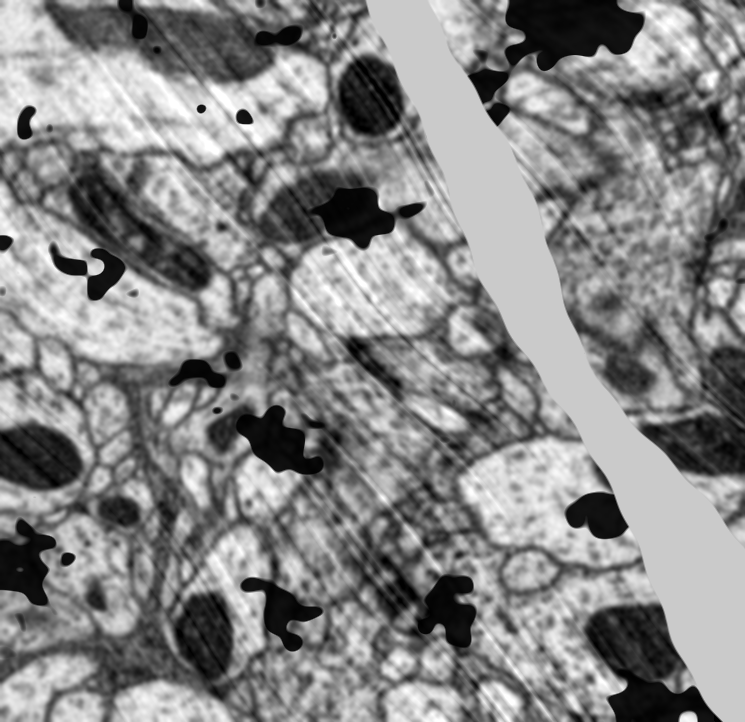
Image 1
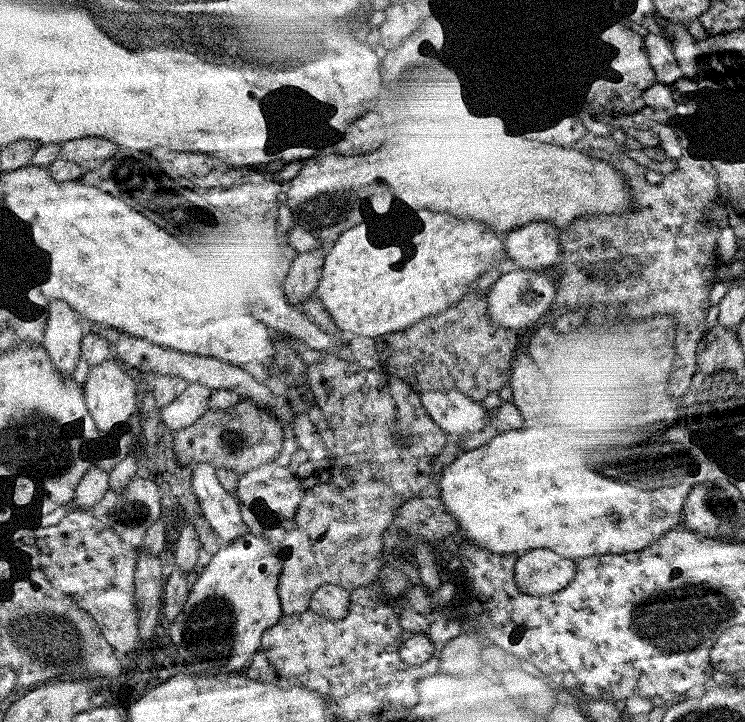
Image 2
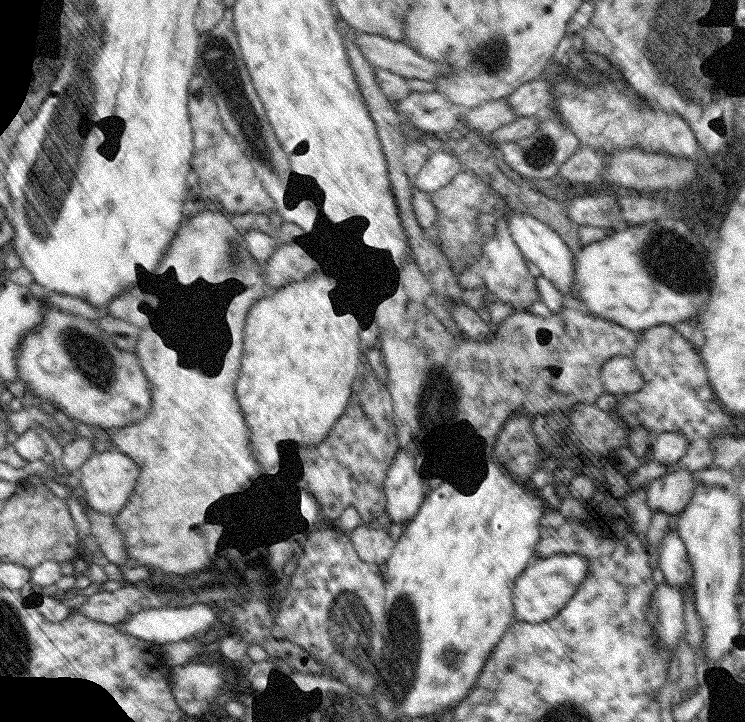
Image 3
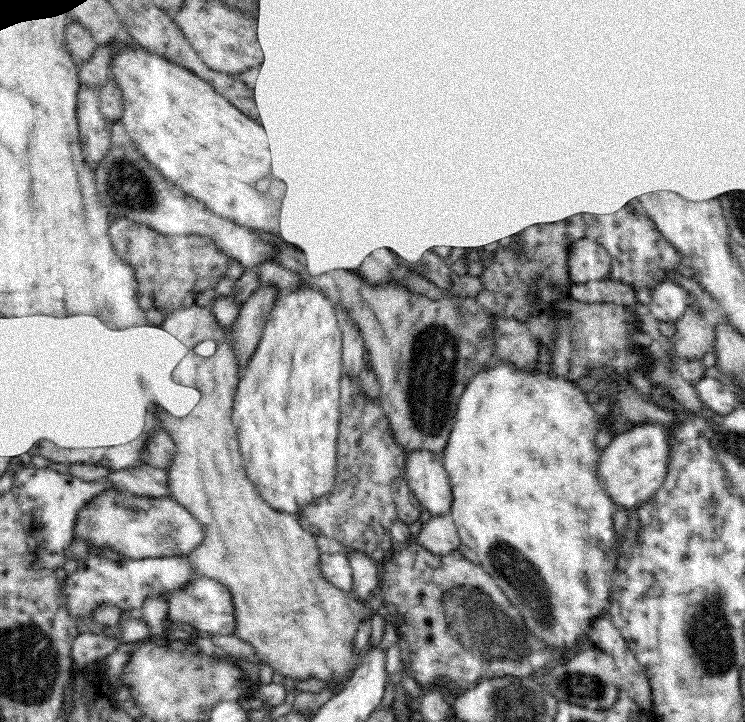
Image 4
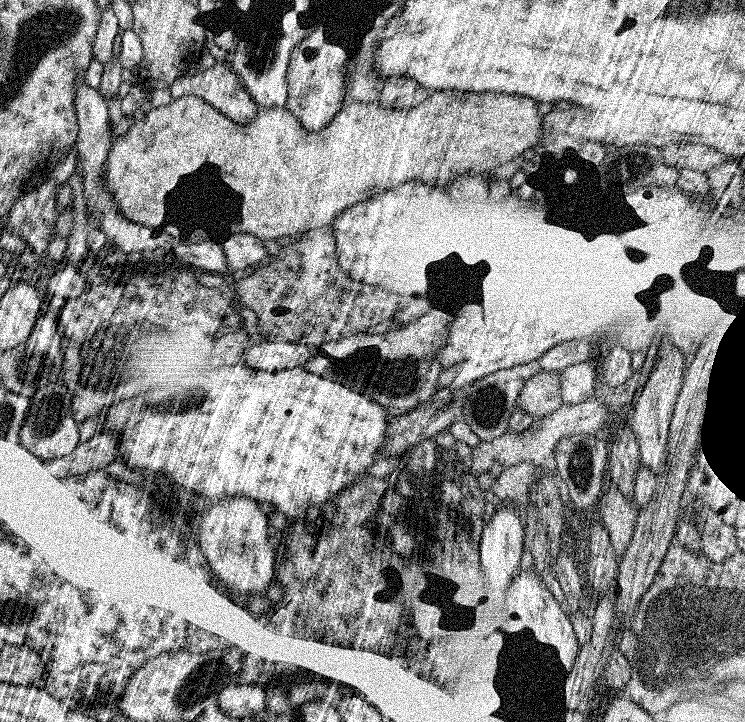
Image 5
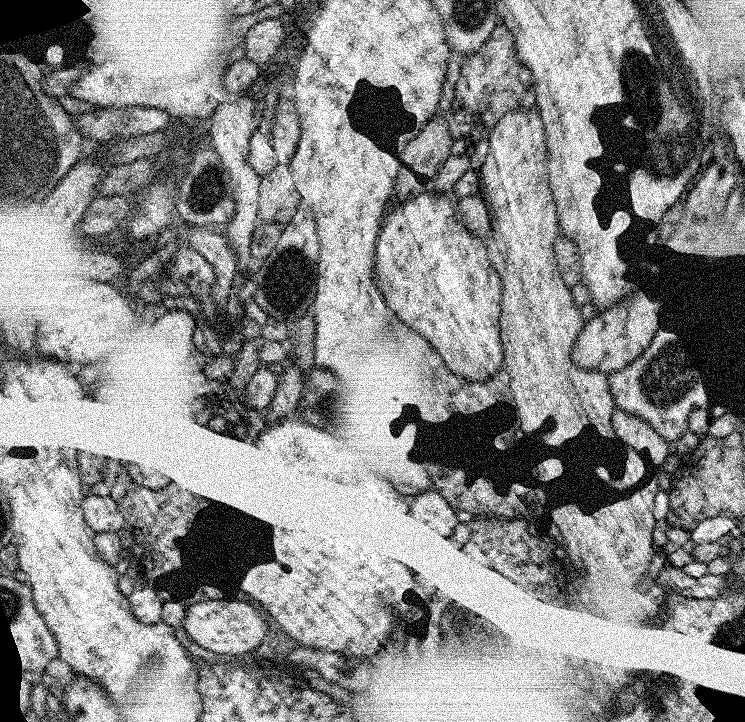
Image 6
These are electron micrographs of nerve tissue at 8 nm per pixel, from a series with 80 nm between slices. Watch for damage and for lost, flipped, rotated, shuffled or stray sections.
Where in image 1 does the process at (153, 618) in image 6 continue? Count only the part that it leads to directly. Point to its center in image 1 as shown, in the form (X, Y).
(502, 709)

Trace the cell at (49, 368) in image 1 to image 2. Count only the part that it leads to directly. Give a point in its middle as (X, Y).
(66, 337)

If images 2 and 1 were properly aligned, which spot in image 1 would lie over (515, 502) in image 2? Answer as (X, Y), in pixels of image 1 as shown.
(517, 505)

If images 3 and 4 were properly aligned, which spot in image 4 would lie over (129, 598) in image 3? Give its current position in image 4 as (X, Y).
(313, 701)

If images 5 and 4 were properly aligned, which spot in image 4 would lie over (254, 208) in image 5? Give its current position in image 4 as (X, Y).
(303, 568)

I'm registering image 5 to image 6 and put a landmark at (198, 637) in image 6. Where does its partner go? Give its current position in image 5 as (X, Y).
(236, 590)

